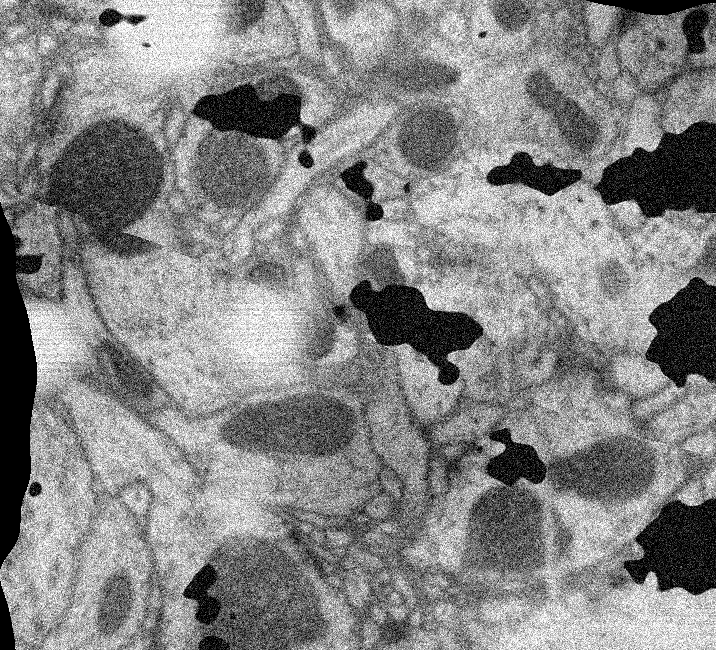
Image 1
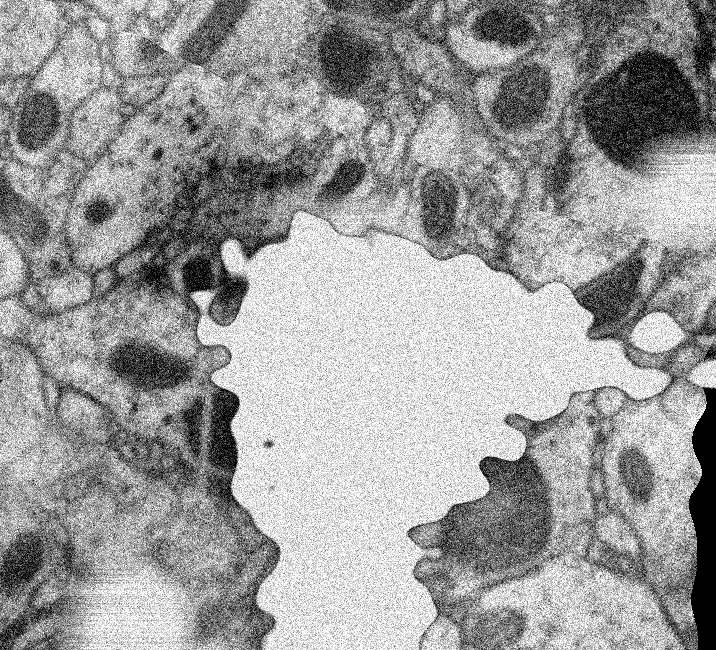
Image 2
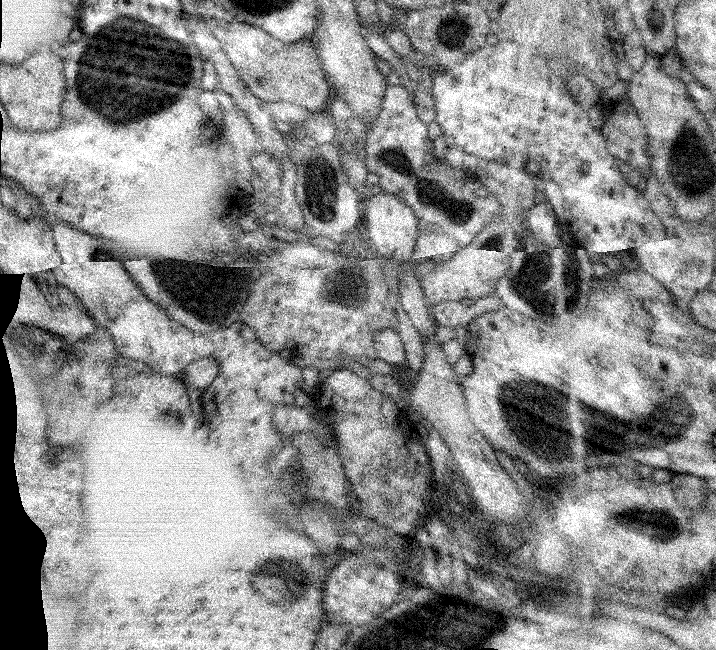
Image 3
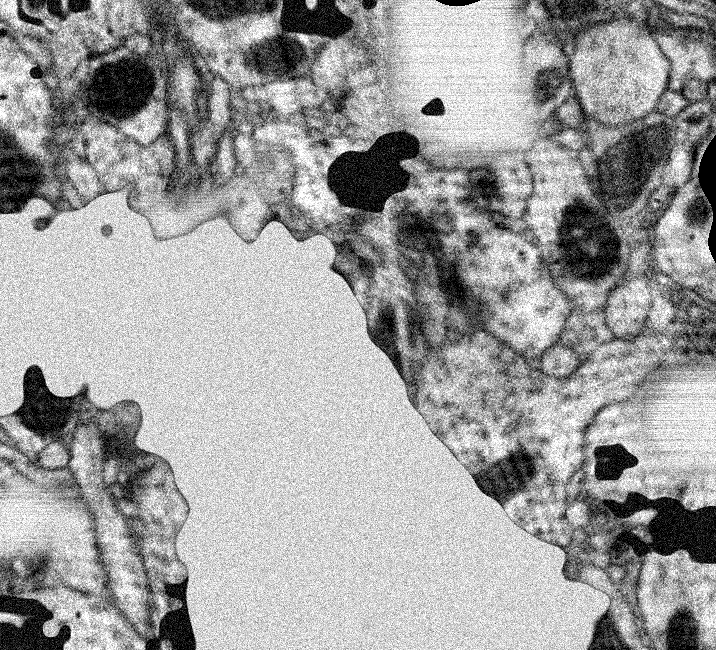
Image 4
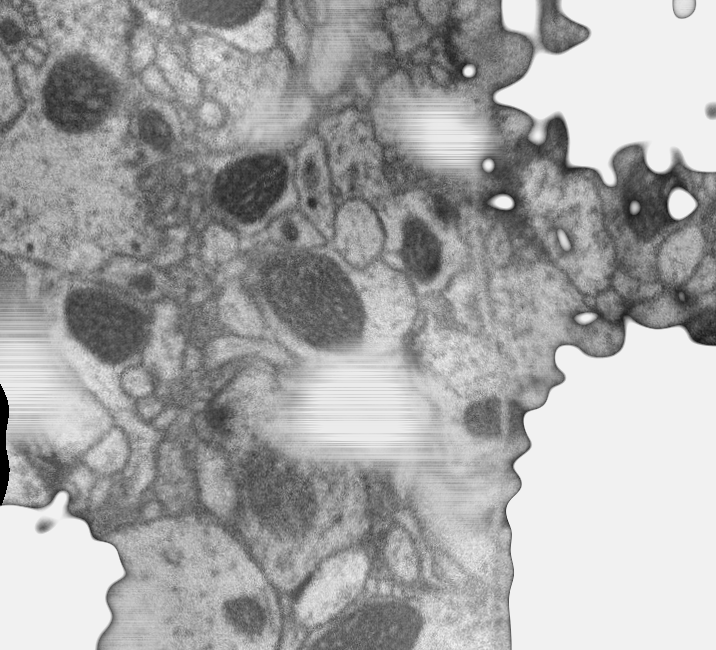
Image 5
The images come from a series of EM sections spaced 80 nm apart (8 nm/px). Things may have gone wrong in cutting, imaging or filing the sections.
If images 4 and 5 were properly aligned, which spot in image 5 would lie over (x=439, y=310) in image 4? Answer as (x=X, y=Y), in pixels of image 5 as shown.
(x=510, y=244)

